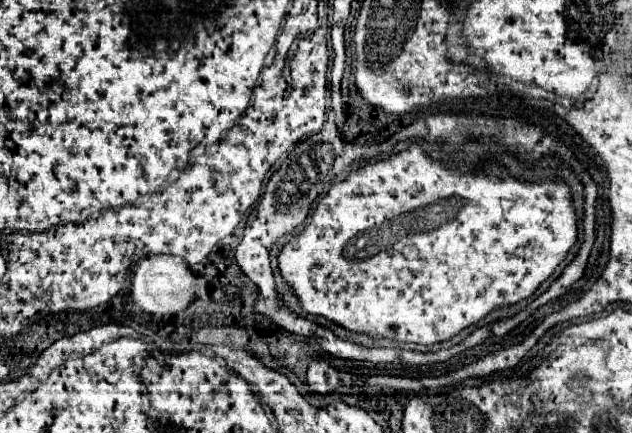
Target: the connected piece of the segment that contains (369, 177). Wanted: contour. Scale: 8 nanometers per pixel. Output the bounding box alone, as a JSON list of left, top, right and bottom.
[278,143,576,345]

